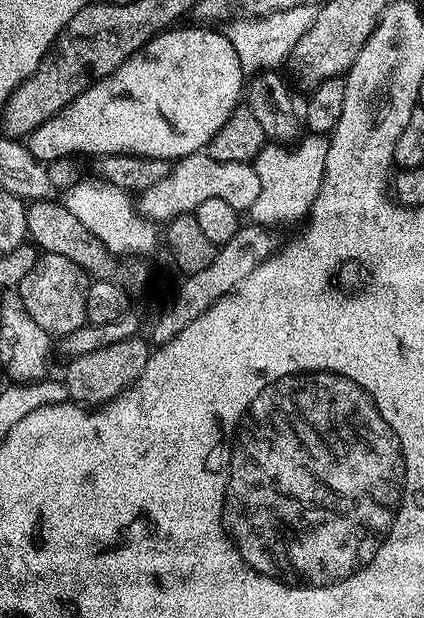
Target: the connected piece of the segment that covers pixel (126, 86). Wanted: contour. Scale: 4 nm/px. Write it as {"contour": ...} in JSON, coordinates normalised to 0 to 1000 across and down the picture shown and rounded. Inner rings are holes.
{"contour":[[[417,40],[401,49],[375,52],[356,66],[347,66],[347,73],[337,73],[318,87],[300,92],[300,99],[290,99],[290,105],[281,105],[281,112],[271,112],[271,118],[243,125],[231,134],[219,134],[203,147],[186,150],[186,157],[177,157],[177,163],[167,163],[146,180],[130,183],[130,189],[101,196],[101,202],[85,206],[64,220],[68,246],[85,257],[94,257],[99,264],[113,267],[113,264],[132,257],[193,254],[191,251],[210,251],[208,254],[226,254],[231,251],[335,251],[358,257],[415,261],[429,257],[434,251],[462,251],[476,241],[491,239],[498,222],[507,222],[507,215],[517,215],[517,202],[526,202],[526,196],[535,196],[535,189],[545,189],[545,183],[571,165],[573,142],[580,139],[583,123],[564,105],[564,92],[554,86],[554,73],[545,73],[545,66],[528,53],[519,49],[500,50],[493,45],[500,42],[493,40],[465,40],[474,44],[427,42],[436,40]]]}

